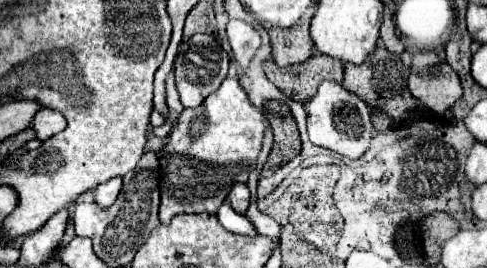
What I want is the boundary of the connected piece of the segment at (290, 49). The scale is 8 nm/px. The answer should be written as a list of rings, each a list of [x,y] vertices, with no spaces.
[[[262,23],[272,39],[272,49],[274,49],[274,61],[278,67],[290,67],[304,63],[314,55],[314,43],[308,33],[308,23],[298,23],[290,29],[280,29],[280,27],[270,27]]]

